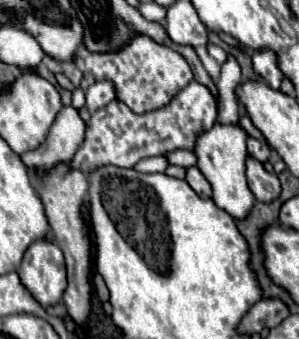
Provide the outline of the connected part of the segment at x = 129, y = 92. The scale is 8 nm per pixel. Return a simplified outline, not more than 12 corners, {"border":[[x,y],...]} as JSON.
{"border":[[138,35],[82,57],[86,91],[114,81],[134,113],[166,107],[190,81],[182,55]]}

